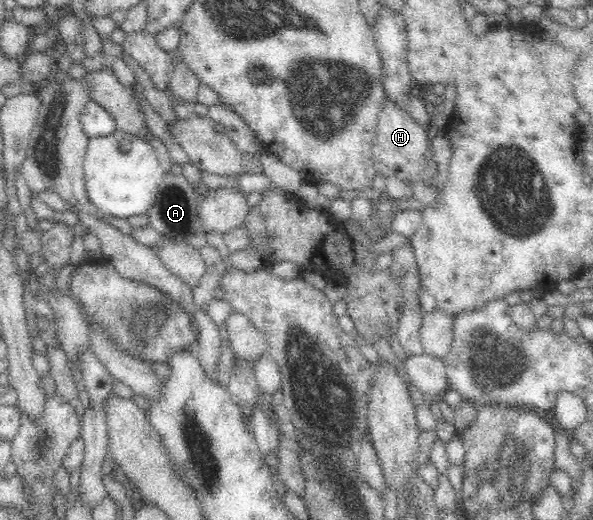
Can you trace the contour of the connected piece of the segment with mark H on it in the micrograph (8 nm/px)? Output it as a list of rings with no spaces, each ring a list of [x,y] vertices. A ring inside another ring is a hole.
[[[385,92],[385,97],[382,97],[383,105],[379,109],[379,119],[375,123],[375,135],[370,147],[371,159],[376,169],[385,178],[397,178],[401,181],[405,179],[414,179],[421,183],[421,170],[425,167],[425,161],[422,160],[422,155],[430,147],[430,138],[432,133],[419,125],[404,105],[391,100]]]

